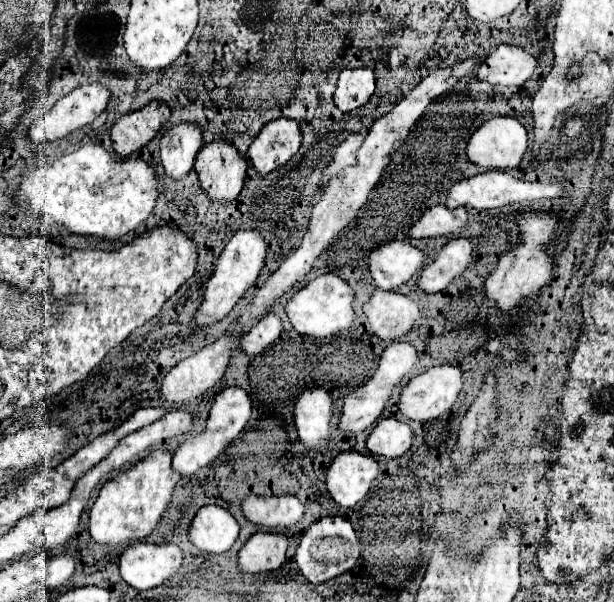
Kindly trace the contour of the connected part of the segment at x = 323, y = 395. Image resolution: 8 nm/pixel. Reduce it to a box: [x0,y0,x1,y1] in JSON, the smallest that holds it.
[295,388,333,446]

